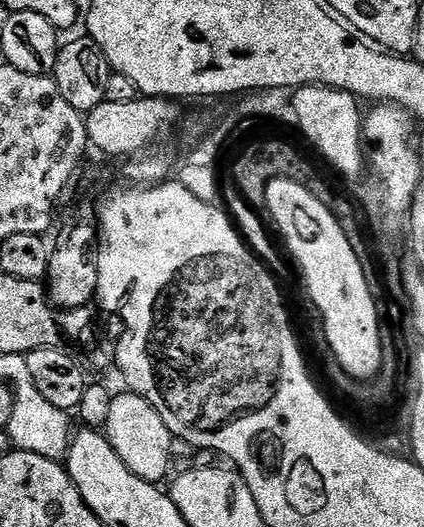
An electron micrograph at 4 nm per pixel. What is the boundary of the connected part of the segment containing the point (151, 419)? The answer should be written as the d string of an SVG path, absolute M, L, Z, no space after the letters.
M122 391L123 394L114 395L111 402L111 415L107 418L103 435L109 445L119 454L119 458L127 466L131 474L143 478L149 484L160 485L165 475L171 472L174 458L171 452L173 435L167 430L167 422L159 418L159 410L151 406L143 397L136 396L131 391Z

